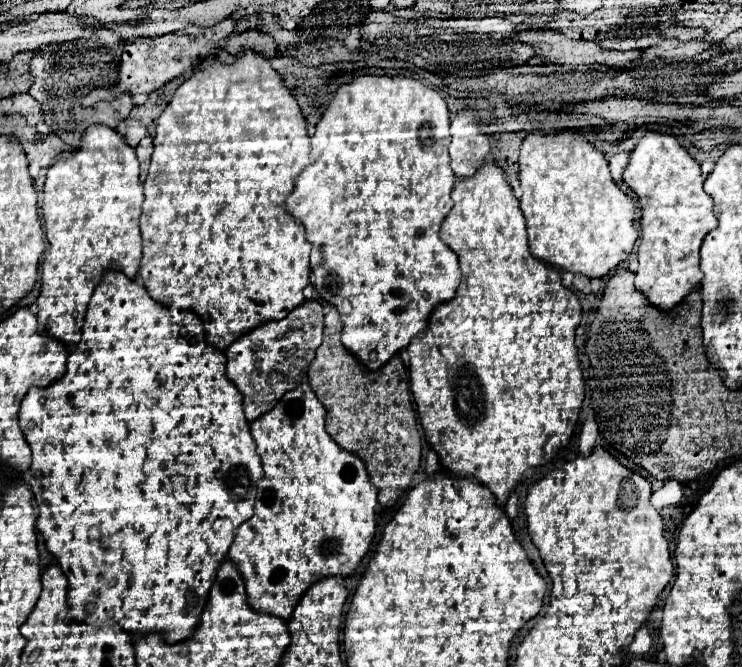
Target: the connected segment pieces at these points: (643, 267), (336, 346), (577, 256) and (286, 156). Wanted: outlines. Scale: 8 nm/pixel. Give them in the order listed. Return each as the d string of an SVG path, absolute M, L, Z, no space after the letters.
M646 132L644 138L638 142L636 150L630 154L630 162L624 170L622 180L638 196L638 204L642 210L638 246L640 268L636 272L636 290L642 292L652 306L660 308L662 312L670 312L690 292L696 292L700 288L700 246L704 236L718 226L718 220L712 214L712 198L702 188L704 176L700 172L700 164L678 144L676 136Z
M328 306L326 320L324 320L324 340L320 348L316 350L316 358L308 368L308 382L318 396L318 400L326 408L326 432L330 438L342 448L358 456L370 474L370 482L380 492L378 502L384 508L390 508L406 490L412 486L412 478L420 468L420 432L416 426L414 408L410 402L410 384L408 384L408 372L400 360L400 356L394 356L386 366L382 366L376 372L368 372L340 342L342 324L340 314L334 306Z
M562 132L554 136L526 136L520 148L520 188L520 210L526 218L528 244L534 258L586 278L604 278L628 260L638 240L638 230L634 226L636 204L614 184L604 154L584 142L582 134Z
M252 50L236 56L236 62L222 64L212 62L204 70L196 70L190 78L186 78L180 88L176 90L172 102L162 112L158 126L156 126L156 138L154 138L154 154L150 162L150 172L144 182L144 204L142 204L142 216L140 216L140 228L142 228L142 240L144 240L144 256L142 266L138 272L138 280L148 290L152 300L166 306L168 310L192 310L196 316L204 322L206 342L220 352L224 352L234 340L238 340L242 334L248 334L256 326L262 326L268 320L282 320L286 318L296 306L304 304L302 290L310 284L310 244L304 236L304 228L284 212L284 200L294 190L298 174L310 164L310 138L306 130L306 120L298 108L296 98L288 88L284 88L284 82L280 74L270 66L270 60L266 56L260 56Z

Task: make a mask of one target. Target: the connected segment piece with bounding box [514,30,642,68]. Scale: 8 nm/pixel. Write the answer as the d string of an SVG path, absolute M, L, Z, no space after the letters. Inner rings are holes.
M524 30L514 34L514 40L530 44L534 48L534 56L544 64L568 64L568 66L624 66L642 56L640 50L628 52L606 52L598 48L594 40L570 40L560 32L550 30Z

